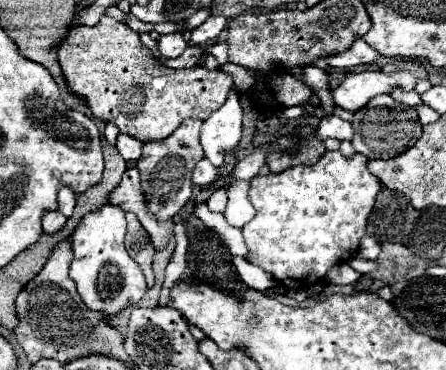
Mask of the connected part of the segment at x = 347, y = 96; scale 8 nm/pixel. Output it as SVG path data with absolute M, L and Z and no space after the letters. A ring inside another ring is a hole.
M398 70L392 74L384 72L352 72L344 78L344 82L334 90L334 100L340 108L358 112L364 108L372 98L380 94L392 94L392 90L400 88L410 92L416 88L418 76L408 70Z

